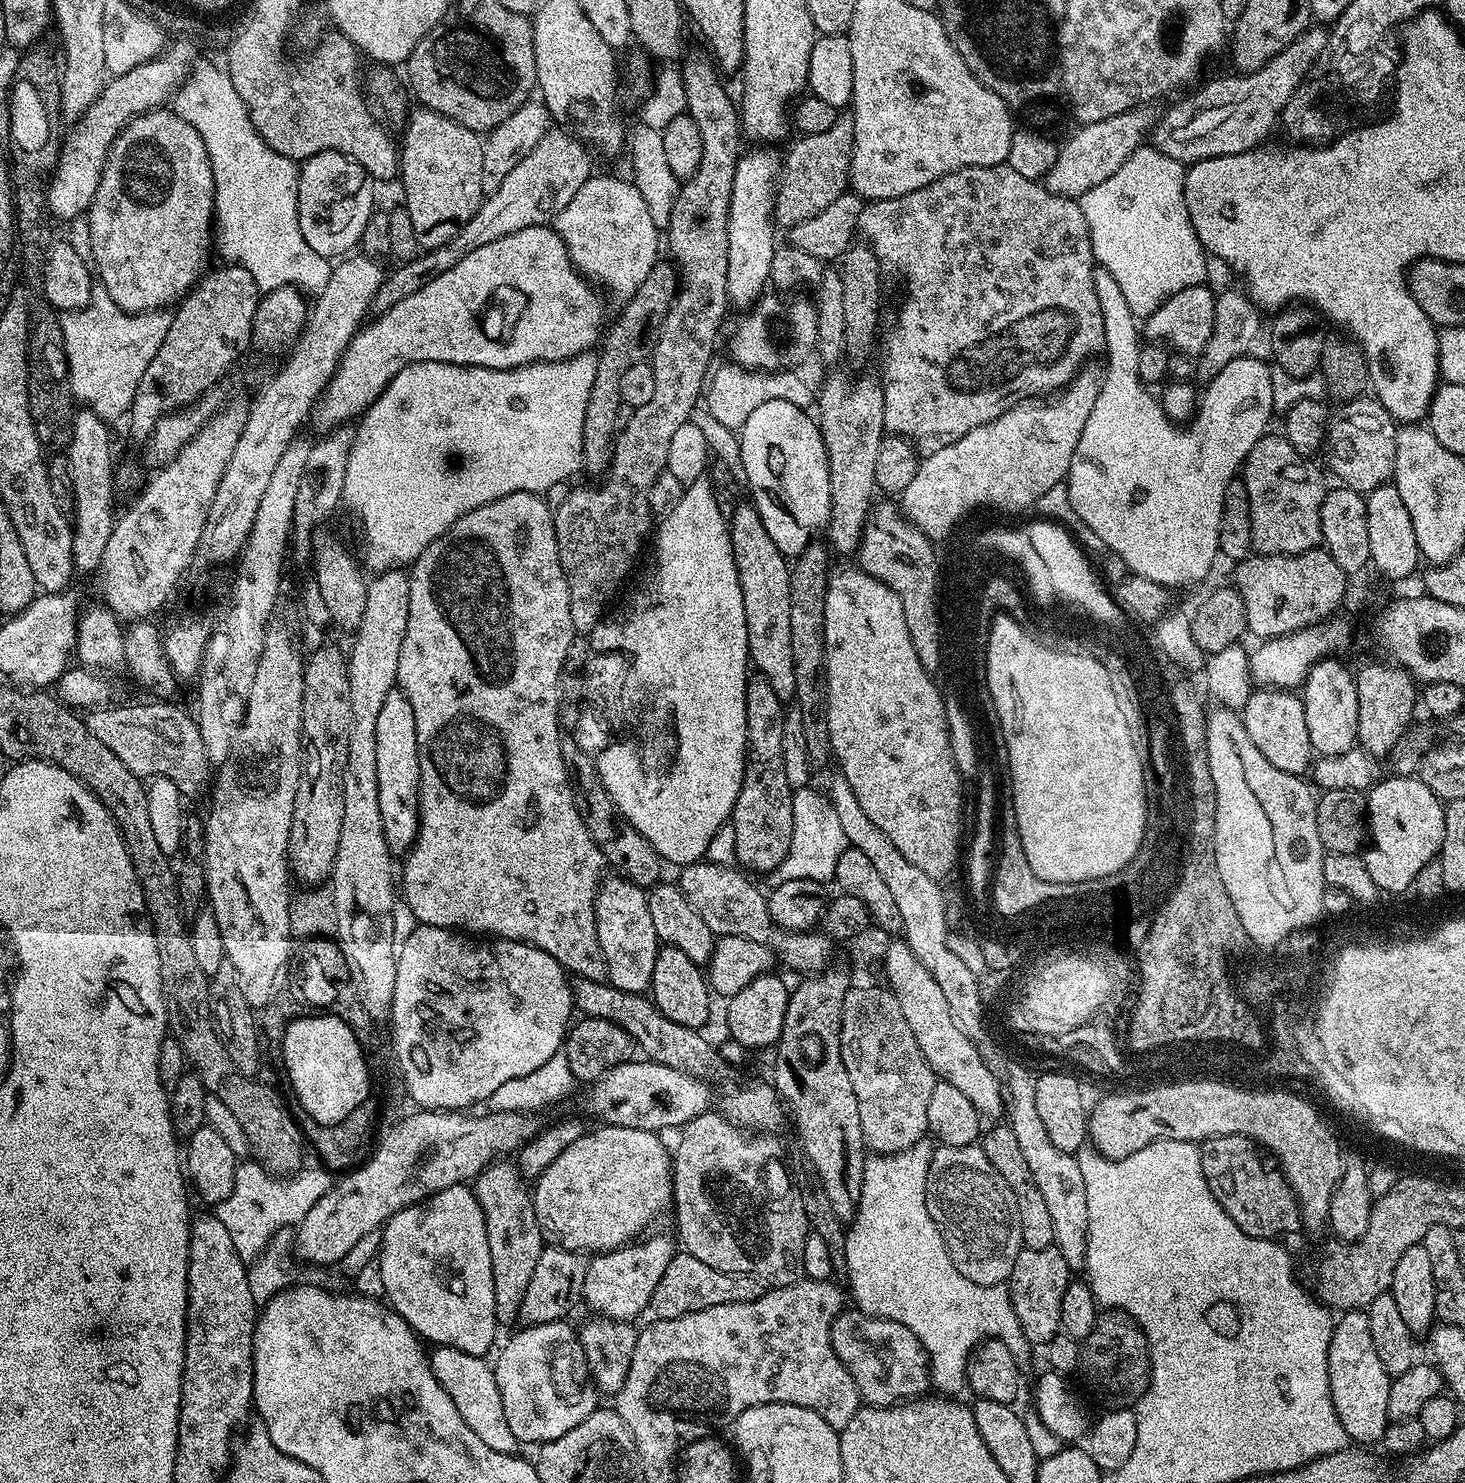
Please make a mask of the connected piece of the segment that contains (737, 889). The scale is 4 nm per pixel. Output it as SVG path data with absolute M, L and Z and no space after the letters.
M697 862L687 865L678 877L680 889L686 898L706 918L710 930L717 938L722 936L741 936L750 942L762 942L788 968L800 974L820 974L829 967L833 941L816 930L806 932L785 932L772 920L768 909L767 895L748 876L739 872L739 867L711 862Z

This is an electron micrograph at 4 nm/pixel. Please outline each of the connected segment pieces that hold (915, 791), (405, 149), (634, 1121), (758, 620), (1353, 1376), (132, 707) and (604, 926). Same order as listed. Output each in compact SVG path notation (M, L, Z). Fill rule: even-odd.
M859 567L844 568L841 572L833 571L828 577L828 589L825 598L825 654L824 680L827 688L826 711L828 716L829 738L832 743L832 756L835 763L840 763L839 771L850 784L850 790L858 798L858 803L865 810L870 821L874 822L894 846L898 846L898 854L906 858L906 862L918 866L930 878L944 882L956 868L956 859L960 856L960 823L964 820L964 788L960 785L962 773L956 766L952 756L952 738L948 735L947 714L944 712L943 696L939 692L929 672L923 668L921 653L914 650L914 642L910 638L910 630L906 626L906 614L902 610L902 602L894 590L878 582L870 574L861 572Z
M416 106L409 111L403 125L404 144L399 149L400 170L399 183L404 183L404 200L402 206L410 214L414 225L414 234L418 237L421 249L431 250L450 242L474 218L480 205L486 199L482 190L482 158L484 157L484 140L466 126L438 114L423 106Z
M633 1058L624 1064L614 1066L600 1079L591 1081L589 1088L592 1089L588 1092L588 1112L592 1116L600 1116L599 1123L604 1126L664 1134L667 1128L683 1129L685 1124L698 1118L703 1112L709 1111L714 1104L712 1087L709 1081L701 1080L699 1076L692 1076L688 1072L670 1066L662 1066L647 1058Z
M751 502L740 504L730 512L728 537L732 543L732 553L740 579L742 606L746 610L748 659L751 667L759 675L764 676L770 682L770 686L774 686L774 694L778 694L780 700L791 701L795 697L796 690L793 647L790 646L790 578L792 574L789 561L778 550L778 546L774 546L774 538L766 534L766 526L762 526L762 518L758 514L756 505Z
M1348 1310L1344 1316L1335 1321L1330 1338L1330 1350L1328 1351L1328 1373L1330 1374L1330 1398L1334 1402L1334 1410L1346 1430L1349 1441L1360 1446L1379 1445L1384 1438L1384 1431L1389 1426L1388 1411L1386 1406L1390 1399L1390 1386L1393 1377L1388 1375L1386 1366L1378 1358L1378 1350L1374 1350L1374 1338L1370 1338L1370 1322L1367 1311Z
M164 698L149 699L149 704L124 704L121 708L97 706L87 713L90 734L122 758L122 766L141 778L170 778L186 798L209 791L214 766L208 761L206 746L193 713Z
M623 878L605 879L596 893L596 925L598 926L598 942L602 946L602 954L606 958L607 983L613 984L618 990L627 992L647 993L652 986L654 962L662 947L654 930L654 918L650 918L648 892L637 884Z

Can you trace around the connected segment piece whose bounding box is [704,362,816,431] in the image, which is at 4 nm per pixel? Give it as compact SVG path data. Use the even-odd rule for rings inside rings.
M730 362L725 364L720 368L718 366L711 373L704 394L704 406L715 419L730 430L739 430L746 419L765 402L788 401L805 410L810 408L811 403L815 403L815 389L811 389L798 375L788 372L792 370L778 370L774 373L751 372Z

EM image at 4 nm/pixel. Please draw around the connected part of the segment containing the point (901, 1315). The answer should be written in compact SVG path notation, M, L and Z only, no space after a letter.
M925 1138L919 1140L914 1146L910 1146L901 1152L889 1152L887 1154L872 1154L865 1159L864 1169L862 1170L862 1194L856 1207L856 1216L850 1222L850 1231L847 1233L846 1240L846 1277L847 1287L850 1289L850 1296L856 1299L855 1307L864 1312L867 1316L881 1316L883 1320L897 1320L902 1322L906 1327L915 1334L918 1342L924 1347L924 1353L928 1356L928 1375L930 1384L937 1393L945 1397L952 1398L956 1392L964 1392L966 1388L966 1361L973 1348L977 1344L991 1338L1001 1340L1005 1346L1017 1358L1024 1358L1024 1355L1030 1351L1028 1339L1022 1334L1022 1326L1018 1326L1018 1314L1014 1314L1014 1306L1010 1302L1010 1294L1004 1284L995 1284L994 1286L978 1286L970 1282L970 1278L962 1278L958 1274L958 1266L950 1262L950 1254L946 1250L946 1242L942 1242L942 1234L938 1226L934 1226L934 1218L930 1218L930 1210L926 1210L926 1178L928 1177L928 1167L932 1161L934 1144L931 1139Z

